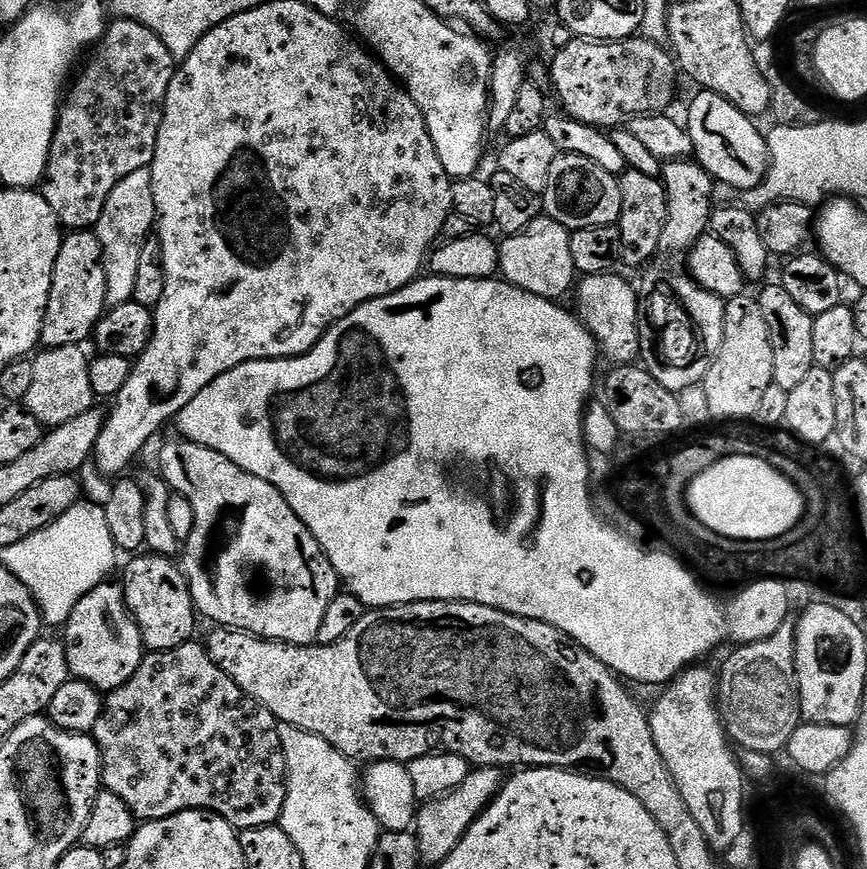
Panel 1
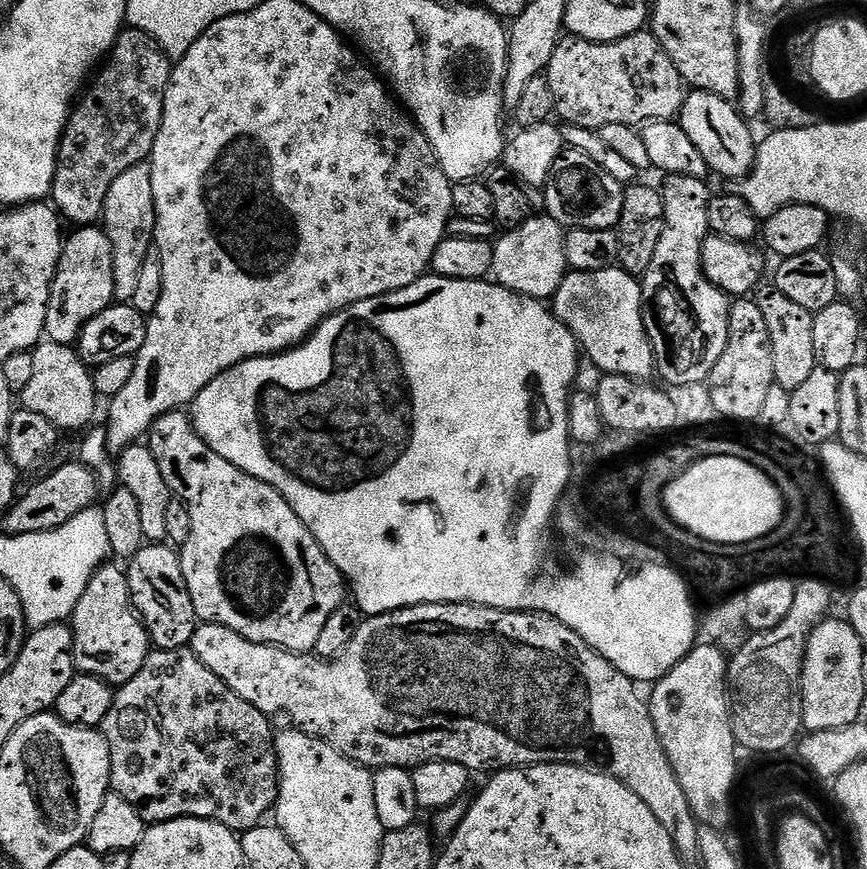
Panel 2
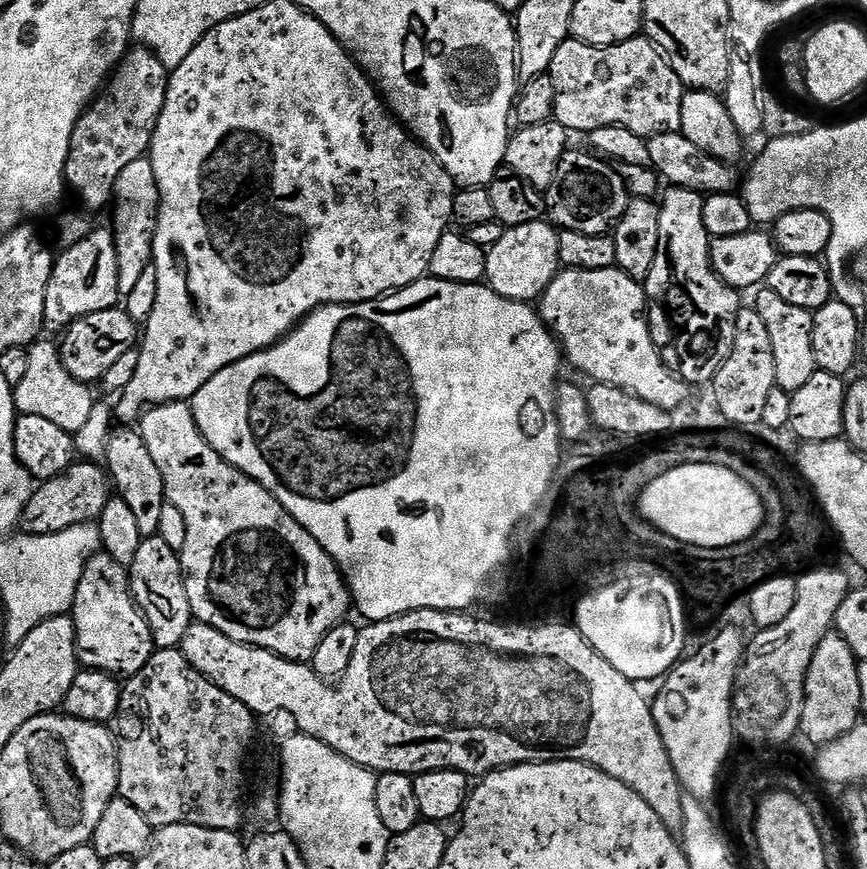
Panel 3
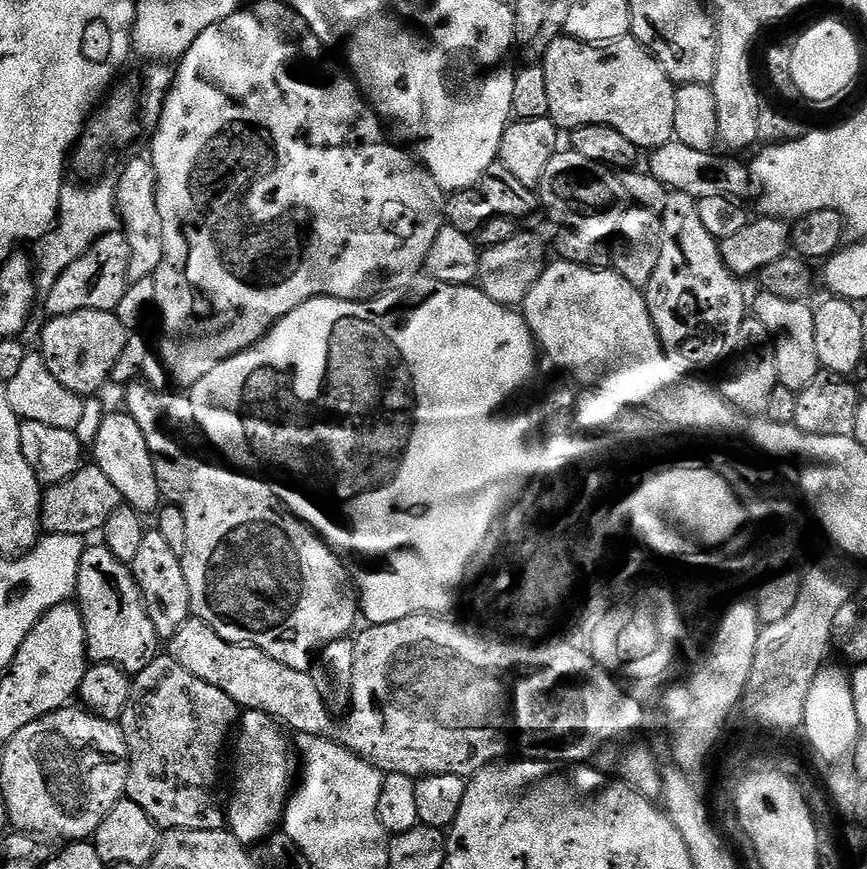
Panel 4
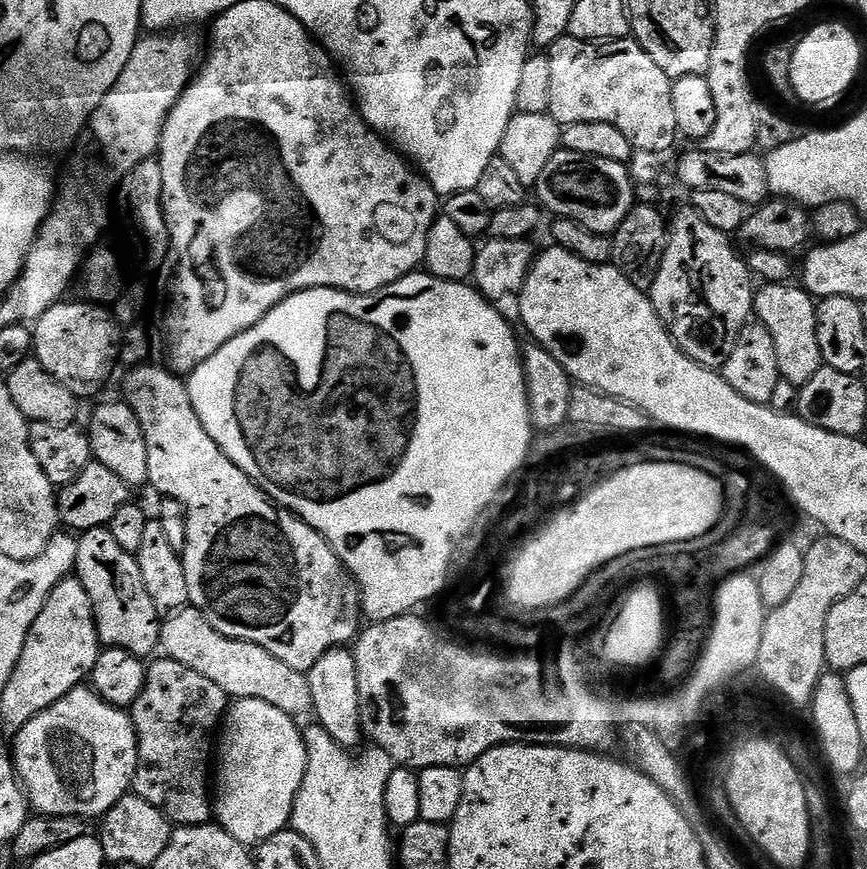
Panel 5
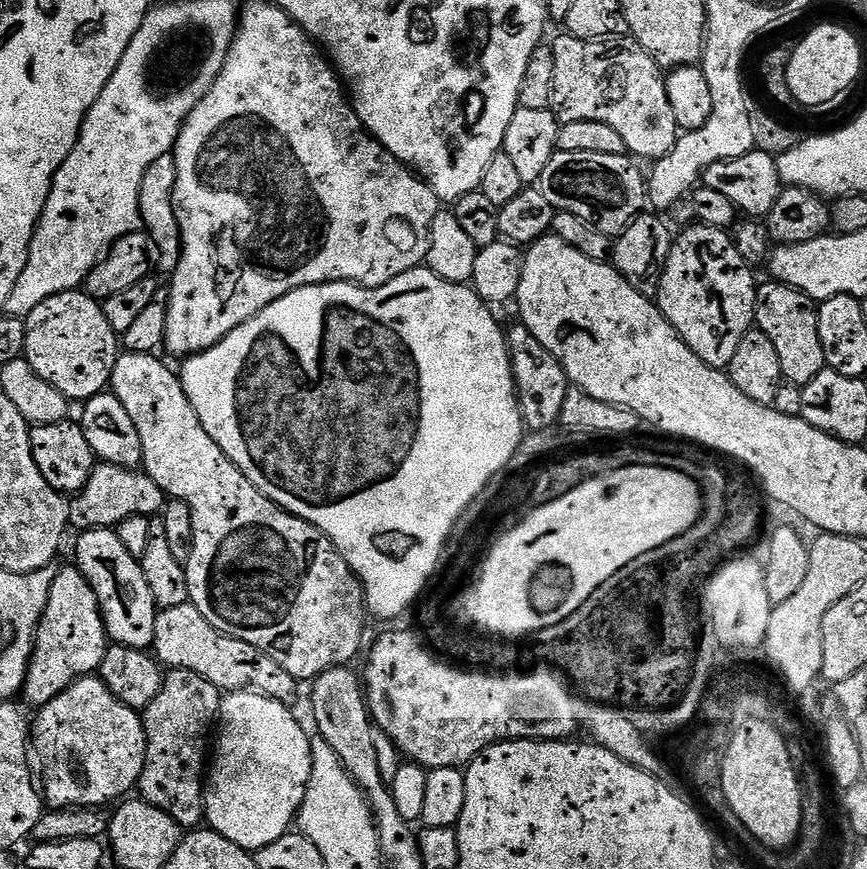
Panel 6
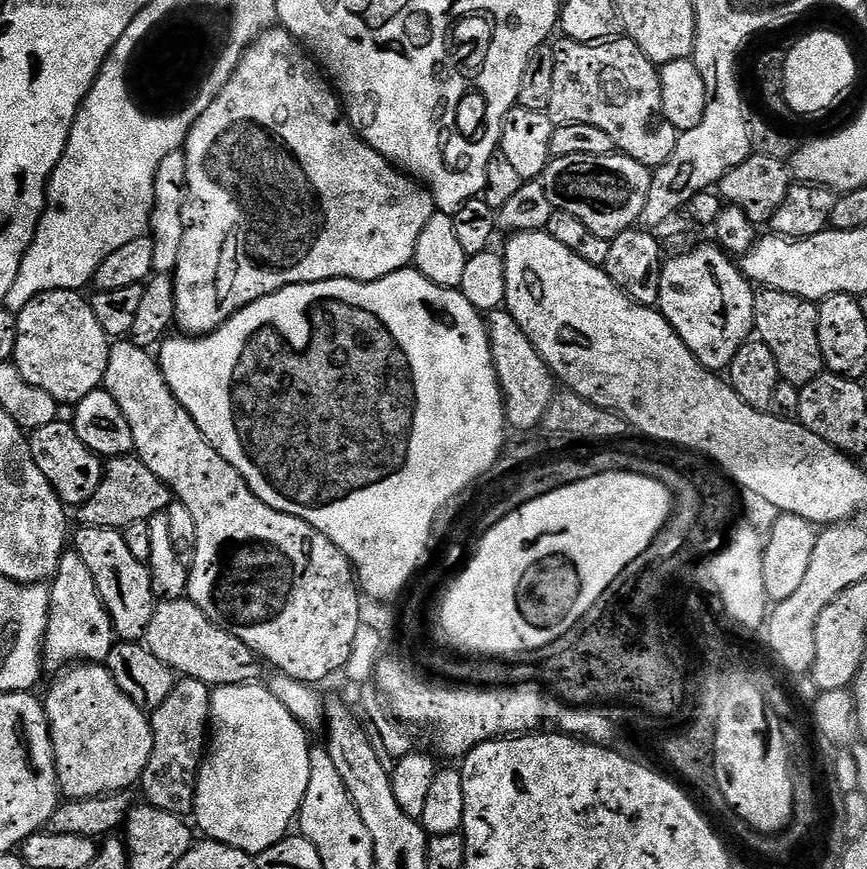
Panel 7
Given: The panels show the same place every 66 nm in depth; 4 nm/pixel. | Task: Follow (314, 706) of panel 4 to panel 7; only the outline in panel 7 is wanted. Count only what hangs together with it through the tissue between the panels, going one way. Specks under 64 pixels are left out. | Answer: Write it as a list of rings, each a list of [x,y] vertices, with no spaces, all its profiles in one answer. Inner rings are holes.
[[[187,598],[161,600],[157,603],[154,614],[150,618],[150,626],[144,635],[143,643],[152,651],[154,658],[158,658],[158,662],[164,663],[174,673],[190,680],[200,680],[209,686],[251,684],[261,679],[262,661],[255,652],[250,650],[250,646],[246,646],[246,642],[234,638],[234,634],[230,634],[225,628],[218,626],[210,618],[206,618],[203,610],[193,600]]]

